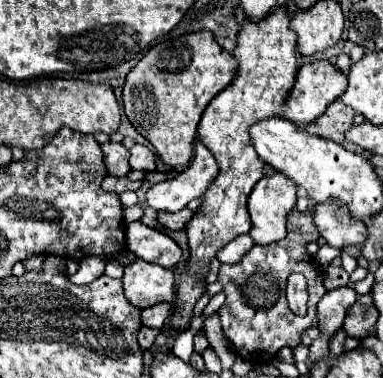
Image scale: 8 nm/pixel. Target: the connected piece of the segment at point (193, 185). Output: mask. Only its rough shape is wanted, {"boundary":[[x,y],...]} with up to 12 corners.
{"boundary":[[196,141],[192,165],[174,179],[152,185],[154,211],[176,213],[202,197],[216,161]]}

